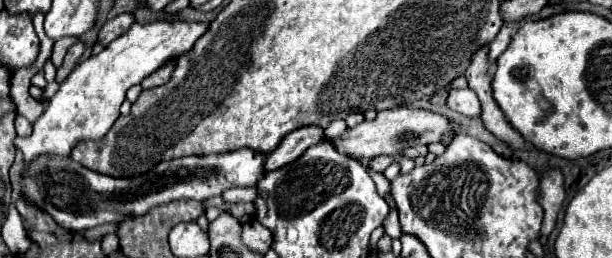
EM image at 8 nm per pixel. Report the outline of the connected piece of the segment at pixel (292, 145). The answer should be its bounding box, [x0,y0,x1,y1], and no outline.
[265,127,325,171]

